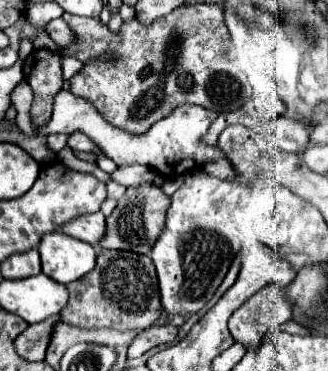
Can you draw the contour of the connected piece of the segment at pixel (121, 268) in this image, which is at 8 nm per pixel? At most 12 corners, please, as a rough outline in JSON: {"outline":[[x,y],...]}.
{"outline":[[102,249],[66,285],[62,323],[146,329],[162,313],[152,259]]}

